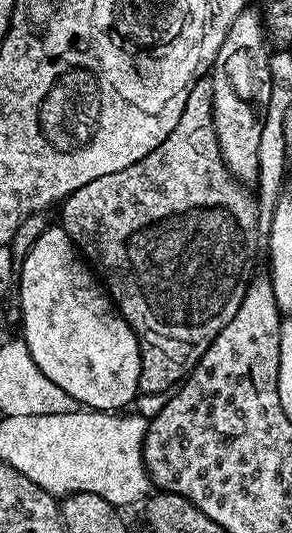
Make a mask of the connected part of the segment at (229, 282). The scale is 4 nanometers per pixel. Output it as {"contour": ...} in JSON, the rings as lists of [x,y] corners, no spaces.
{"contour":[[[197,79],[192,82],[192,90],[190,95],[186,95],[186,107],[182,111],[182,119],[178,119],[178,127],[174,127],[174,131],[170,131],[170,135],[166,135],[166,139],[162,139],[162,143],[158,147],[154,147],[154,151],[150,151],[150,155],[146,155],[142,159],[138,159],[138,163],[134,163],[130,167],[126,167],[122,171],[114,171],[110,175],[102,175],[98,179],[94,179],[90,183],[86,183],[82,187],[78,187],[78,191],[74,191],[69,197],[64,198],[62,202],[62,208],[64,210],[60,213],[59,224],[63,229],[68,232],[72,244],[76,246],[77,250],[82,254],[85,262],[90,263],[91,268],[94,270],[97,278],[102,282],[103,288],[106,290],[109,297],[112,298],[120,316],[126,319],[126,323],[136,333],[136,337],[140,341],[140,388],[139,392],[144,393],[164,393],[167,394],[173,387],[179,386],[180,382],[192,372],[192,369],[197,363],[200,362],[201,355],[208,350],[208,342],[213,341],[218,335],[218,331],[222,331],[222,327],[226,327],[226,323],[230,323],[230,319],[234,319],[234,311],[238,311],[238,307],[242,299],[244,298],[244,286],[249,280],[250,272],[248,268],[252,265],[252,260],[256,257],[256,244],[261,244],[262,241],[262,226],[260,223],[260,214],[258,212],[258,201],[255,196],[248,197],[248,193],[243,184],[237,181],[231,173],[228,172],[226,166],[224,166],[224,160],[220,154],[220,148],[218,147],[218,139],[216,138],[216,132],[214,131],[214,119],[212,118],[212,83],[208,79]]]}

